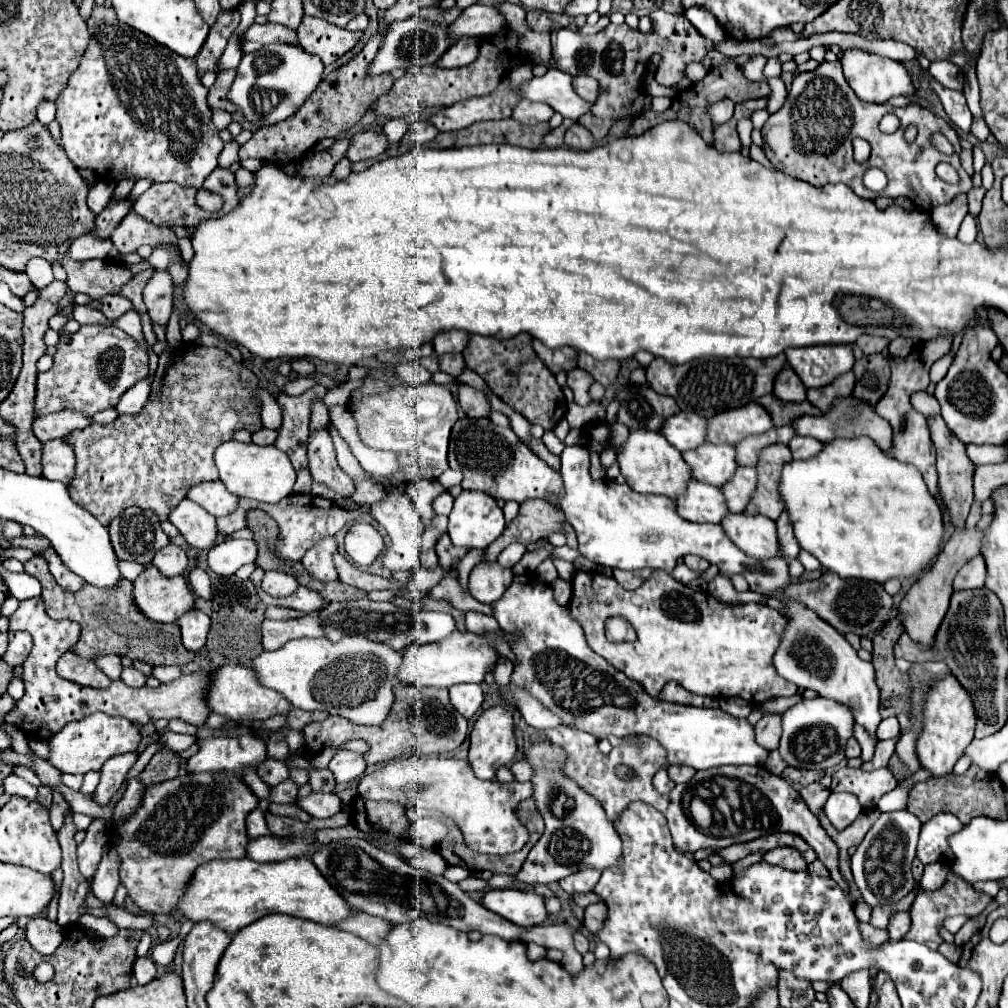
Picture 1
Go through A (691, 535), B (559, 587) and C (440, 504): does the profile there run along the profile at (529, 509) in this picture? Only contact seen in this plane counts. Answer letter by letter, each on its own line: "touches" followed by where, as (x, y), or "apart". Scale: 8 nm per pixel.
A: touches (559, 508)
B: apart
C: apart

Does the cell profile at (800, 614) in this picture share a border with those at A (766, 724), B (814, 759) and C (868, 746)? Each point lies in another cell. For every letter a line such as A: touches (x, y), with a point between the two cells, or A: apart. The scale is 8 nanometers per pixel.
A: apart
B: touches (841, 703)
C: touches (866, 729)

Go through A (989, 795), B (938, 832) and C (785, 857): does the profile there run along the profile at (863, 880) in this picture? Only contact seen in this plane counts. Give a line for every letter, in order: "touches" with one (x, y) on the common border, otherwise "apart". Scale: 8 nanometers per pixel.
A: touches (914, 815)
B: touches (917, 839)
C: apart

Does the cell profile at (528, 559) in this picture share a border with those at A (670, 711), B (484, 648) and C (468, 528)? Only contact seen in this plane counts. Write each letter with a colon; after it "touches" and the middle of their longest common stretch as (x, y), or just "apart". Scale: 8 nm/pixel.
A: touches (525, 573)
B: apart
C: apart

